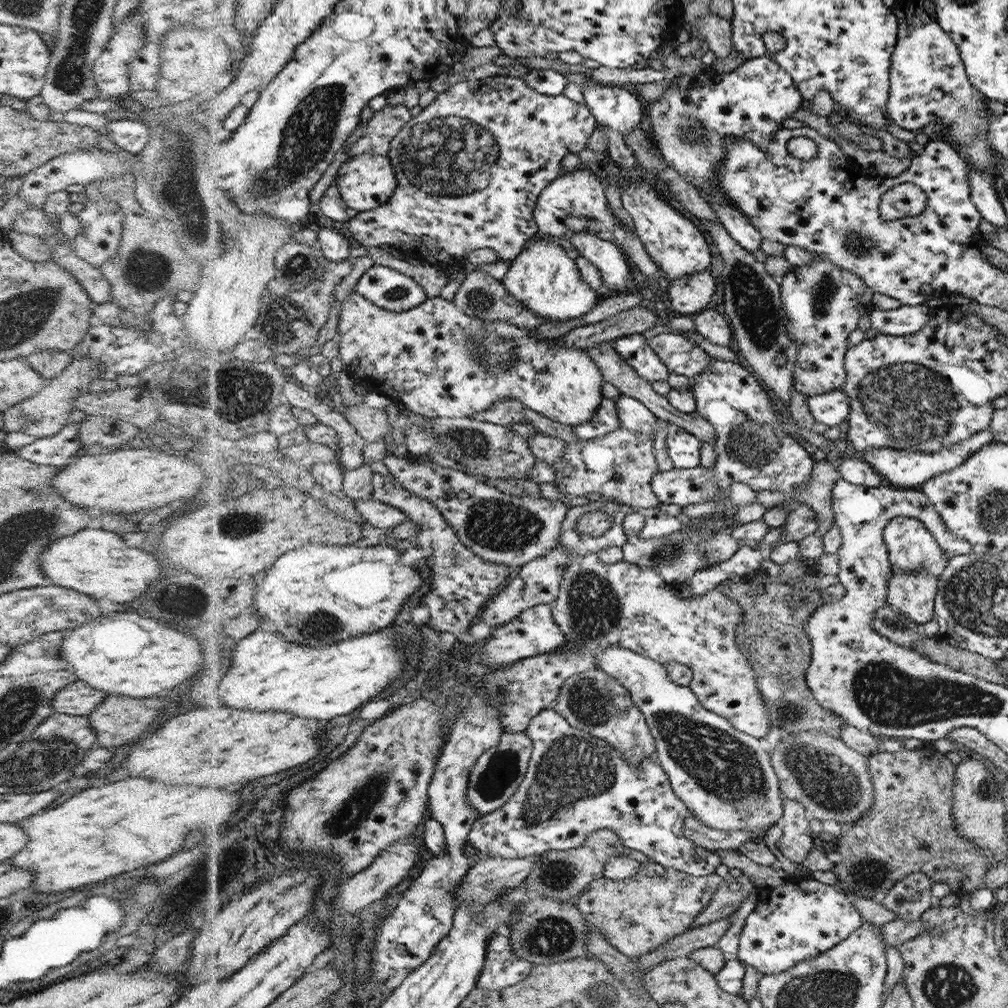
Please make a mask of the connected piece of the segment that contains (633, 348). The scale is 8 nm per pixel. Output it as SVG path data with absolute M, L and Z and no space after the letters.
M634 333L613 342L615 351L642 377L651 384L655 380L667 380L670 368L650 348L648 339Z

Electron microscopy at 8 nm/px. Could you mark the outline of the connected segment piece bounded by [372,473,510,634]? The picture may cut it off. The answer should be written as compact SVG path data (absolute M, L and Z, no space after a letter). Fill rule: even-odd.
M376 473L373 481L375 491L372 499L403 510L410 521L417 522L421 526L413 544L434 550L434 554L428 560L428 566L434 572L434 580L432 580L434 584L430 594L423 598L423 602L428 602L428 608L436 612L432 614L432 626L436 630L452 630L454 634L468 632L471 622L481 615L486 603L497 595L498 586L502 586L510 576L509 566L491 563L475 555L458 538L458 535L456 536L456 529L446 520L438 505L406 489L397 477L394 483L390 477Z

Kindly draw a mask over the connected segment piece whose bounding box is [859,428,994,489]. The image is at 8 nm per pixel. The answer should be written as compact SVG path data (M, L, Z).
M990 429L981 430L975 436L970 437L967 441L957 442L950 447L944 447L936 453L924 453L920 451L904 451L896 448L884 447L882 449L871 449L862 451L859 457L871 464L878 474L880 474L887 485L899 487L900 489L920 489L920 487L930 478L934 478L942 473L947 473L949 470L955 469L963 464L976 453L983 449L985 445L994 442L993 434Z

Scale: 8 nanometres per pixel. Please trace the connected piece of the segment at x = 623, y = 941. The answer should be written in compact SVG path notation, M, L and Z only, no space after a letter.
M650 859L650 863L641 862L639 872L630 878L612 880L603 876L593 880L574 902L585 920L601 930L608 944L630 958L638 958L682 935L708 906L722 881L715 872L696 877Z

